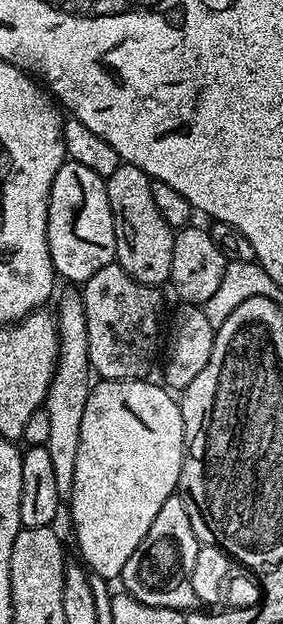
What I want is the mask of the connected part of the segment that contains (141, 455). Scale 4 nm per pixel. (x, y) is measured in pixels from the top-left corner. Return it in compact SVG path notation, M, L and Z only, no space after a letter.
M100 380L91 387L86 400L70 497L72 526L76 529L76 544L84 557L83 565L107 580L119 579L122 568L126 568L126 560L134 556L134 548L138 548L142 536L150 532L158 508L177 493L180 484L180 469L184 463L182 412L179 401L160 386L155 386L152 380Z

